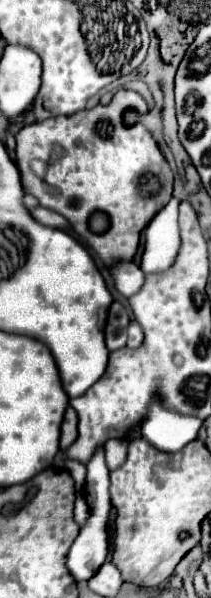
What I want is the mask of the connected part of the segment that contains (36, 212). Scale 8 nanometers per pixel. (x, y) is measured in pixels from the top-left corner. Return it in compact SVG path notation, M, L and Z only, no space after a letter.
M45 207L33 209L31 215L33 215L39 223L43 223L43 225L47 225L47 227L55 227L55 229L65 229L65 227L69 227L69 223L67 223L67 219L65 219L63 215L55 213L55 211L51 211L51 209L45 209Z

